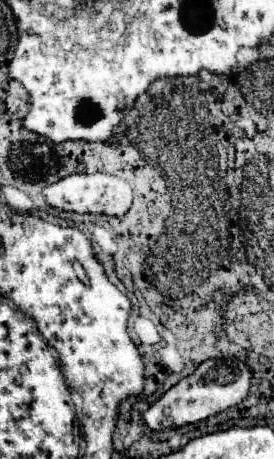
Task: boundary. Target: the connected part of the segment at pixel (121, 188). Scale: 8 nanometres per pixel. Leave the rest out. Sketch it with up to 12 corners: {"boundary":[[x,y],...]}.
{"boundary":[[75,174],[43,190],[78,214],[125,216],[131,188],[111,174]]}

